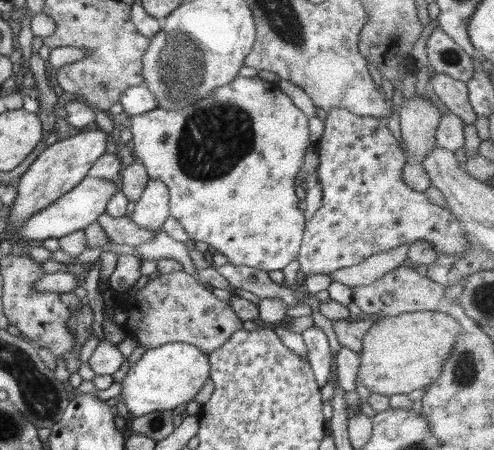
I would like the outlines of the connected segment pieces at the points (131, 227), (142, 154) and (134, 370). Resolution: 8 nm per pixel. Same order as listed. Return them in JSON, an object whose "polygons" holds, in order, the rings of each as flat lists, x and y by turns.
{"polygons":[[[107,212,101,214,97,220,105,230,109,242,112,244,129,244,130,246,140,246,148,242,155,234,140,228,133,223,127,215,120,218,112,218]],[[238,75,230,84,214,88,207,98,197,100,190,106,179,110,164,110,156,107,144,114,132,116,129,128,132,132,132,139,129,145,134,157,138,158,140,163,146,167,149,178,167,184,170,193,170,214,182,225,191,242,206,242,226,256,228,263,236,266,251,266,266,271,276,284,285,285,282,269,288,266,292,260,297,259,305,229,305,219,303,212,298,209,299,198,294,192,294,182,303,166,306,150,309,145,312,145,309,139,308,120,309,118,294,105,290,97,280,91,278,84,264,81,260,77]],[[186,343,162,344,146,350,142,358,129,368,126,377,118,383,122,388,116,400,122,399,134,418,155,411,173,411,178,405,194,400,209,375,208,355,200,348]]]}

